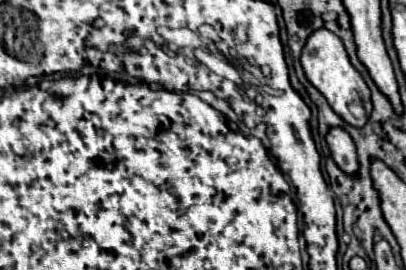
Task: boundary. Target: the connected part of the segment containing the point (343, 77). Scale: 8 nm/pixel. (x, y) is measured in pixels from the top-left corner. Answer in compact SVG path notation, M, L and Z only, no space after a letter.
M319 28L307 38L307 44L303 46L303 54L301 54L301 66L303 66L309 82L327 98L331 108L345 122L349 122L355 128L361 128L367 122L367 116L371 114L369 88L367 88L365 80L361 78L361 74L351 66L347 52L343 48L343 42L333 32Z

